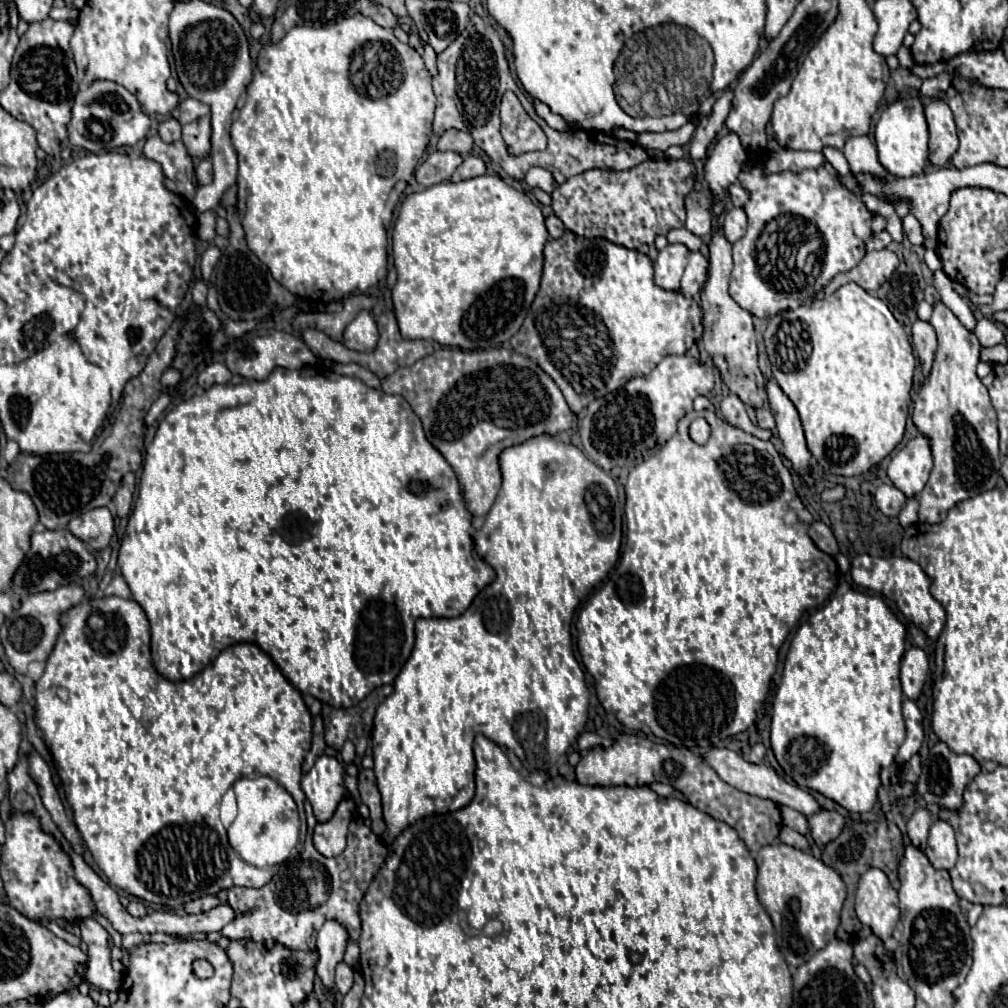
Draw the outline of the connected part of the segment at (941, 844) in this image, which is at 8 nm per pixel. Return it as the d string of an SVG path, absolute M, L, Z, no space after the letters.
M934 820L930 828L930 836L928 836L926 856L936 870L942 870L942 868L950 870L956 864L956 858L958 858L956 838L950 824L942 820Z

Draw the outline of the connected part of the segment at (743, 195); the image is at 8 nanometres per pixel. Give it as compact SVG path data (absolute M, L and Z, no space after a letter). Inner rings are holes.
M732 184L728 192L730 192L730 200L734 202L734 206L740 206L742 208L748 202L748 192L742 190L740 184Z

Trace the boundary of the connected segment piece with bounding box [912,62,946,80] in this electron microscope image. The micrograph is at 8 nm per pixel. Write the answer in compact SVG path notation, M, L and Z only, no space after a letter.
M940 62L940 64L928 64L928 66L918 66L918 64L916 64L916 66L912 68L912 72L924 80L924 78L938 76L944 68L946 68L946 64L944 64L944 62Z

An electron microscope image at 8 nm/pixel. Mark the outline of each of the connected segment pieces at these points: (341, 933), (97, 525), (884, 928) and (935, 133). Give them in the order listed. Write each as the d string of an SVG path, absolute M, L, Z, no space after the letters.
M328 920L320 932L318 932L318 966L316 966L316 974L320 976L322 984L328 986L330 990L334 990L334 980L332 980L332 972L336 968L338 962L342 962L342 956L346 952L346 944L348 944L348 930L336 922L336 920Z
M94 508L68 524L68 530L84 540L92 550L102 550L108 546L114 534L114 518L108 508Z
M870 868L860 876L856 888L856 916L864 926L870 926L872 934L878 936L880 940L888 940L892 936L896 922L900 920L898 892L890 886L888 876L880 868Z
M926 96L922 100L930 128L930 162L934 166L946 166L960 146L952 112L942 100L928 100Z

